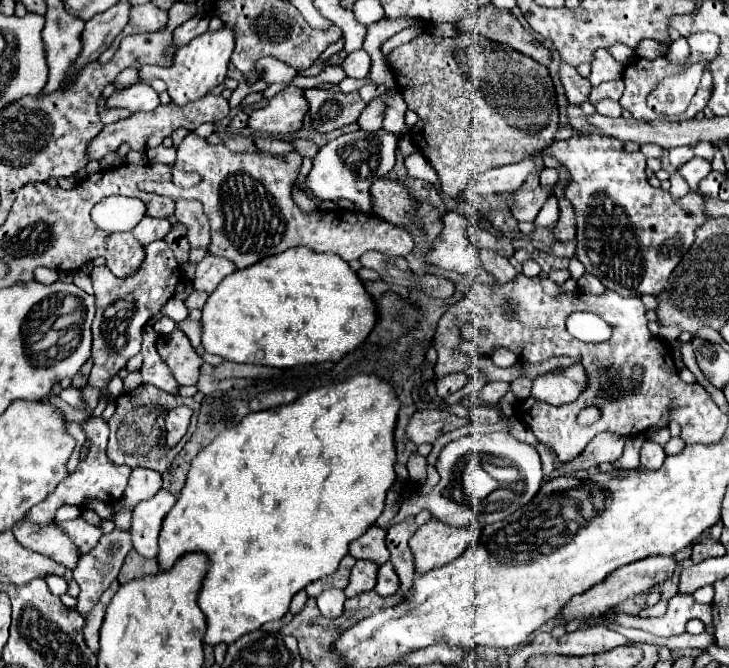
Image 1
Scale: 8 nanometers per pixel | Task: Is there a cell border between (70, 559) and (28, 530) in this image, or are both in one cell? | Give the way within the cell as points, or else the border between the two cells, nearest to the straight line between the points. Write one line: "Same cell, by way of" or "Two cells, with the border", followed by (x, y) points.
Same cell, by way of (23, 537), (27, 530)

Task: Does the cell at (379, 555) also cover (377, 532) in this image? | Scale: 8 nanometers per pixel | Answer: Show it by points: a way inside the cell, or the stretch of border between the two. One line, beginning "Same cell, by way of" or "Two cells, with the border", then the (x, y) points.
Same cell, by way of (377, 544)

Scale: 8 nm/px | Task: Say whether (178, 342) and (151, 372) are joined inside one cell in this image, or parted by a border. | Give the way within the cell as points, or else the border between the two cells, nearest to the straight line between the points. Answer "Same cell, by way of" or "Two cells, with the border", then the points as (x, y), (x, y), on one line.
Two cells, with the border (159, 336), (156, 341), (156, 349), (160, 357), (171, 367), (176, 381), (181, 386)

